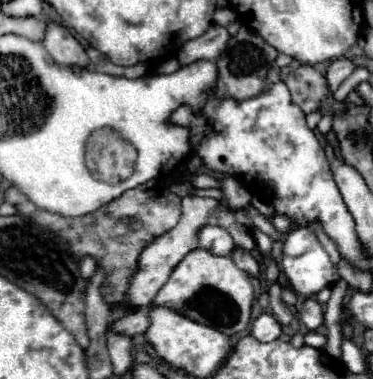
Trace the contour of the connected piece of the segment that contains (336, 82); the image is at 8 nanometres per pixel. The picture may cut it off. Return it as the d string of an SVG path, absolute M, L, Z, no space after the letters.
M336 58L336 60L332 60L330 66L328 66L328 72L326 72L330 90L334 92L334 90L354 72L354 68L356 68L356 66L354 66L348 58Z

